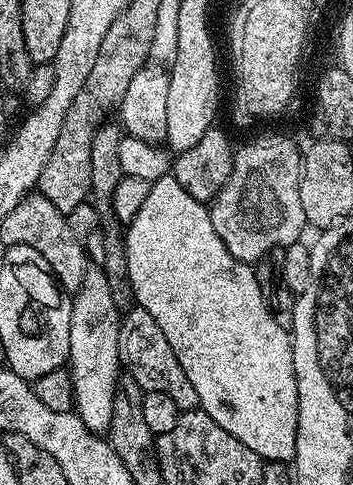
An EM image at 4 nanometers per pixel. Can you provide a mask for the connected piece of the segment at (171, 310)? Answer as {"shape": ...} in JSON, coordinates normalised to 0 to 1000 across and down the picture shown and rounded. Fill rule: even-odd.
{"shape":[[[484,355],[428,377],[422,404],[411,404],[411,421],[399,421],[399,437],[388,437],[388,445],[377,445],[377,454],[357,460],[354,497],[360,567],[380,621],[399,635],[411,635],[411,643],[422,643],[433,660],[445,660],[445,676],[467,685],[467,701],[479,701],[479,718],[490,718],[490,734],[501,734],[501,751],[524,759],[524,775],[535,775],[535,792],[547,792],[547,800],[558,806],[561,843],[578,845],[606,870],[626,874],[626,882],[637,882],[649,899],[683,907],[683,915],[694,915],[694,924],[714,928],[728,942],[756,953],[822,955],[833,946],[841,915],[841,784],[830,767],[824,693],[816,674],[785,668],[785,660],[768,649],[768,637],[756,631],[751,610],[739,610],[720,546],[657,528],[649,511],[637,511],[626,487],[615,487],[615,470],[603,470],[595,431],[578,419],[535,404]]]}

